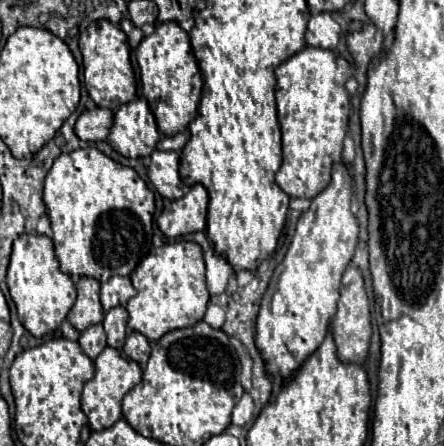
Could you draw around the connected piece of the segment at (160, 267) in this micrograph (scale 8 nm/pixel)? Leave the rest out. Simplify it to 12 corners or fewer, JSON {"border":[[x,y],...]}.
{"border":[[196,242],[156,248],[130,274],[130,330],[156,342],[210,302]]}

